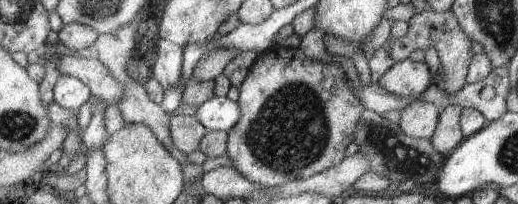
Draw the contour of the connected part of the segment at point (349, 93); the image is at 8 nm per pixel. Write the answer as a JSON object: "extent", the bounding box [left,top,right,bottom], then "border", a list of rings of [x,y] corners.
{"extent":[227,44,366,187],"border":[[[274,44],[265,50],[251,66],[239,88],[241,93],[237,102],[242,108],[242,118],[229,130],[227,155],[250,182],[267,187],[304,180],[338,166],[347,157],[346,148],[355,142],[356,130],[366,110],[339,64],[310,59],[300,47]]]}

